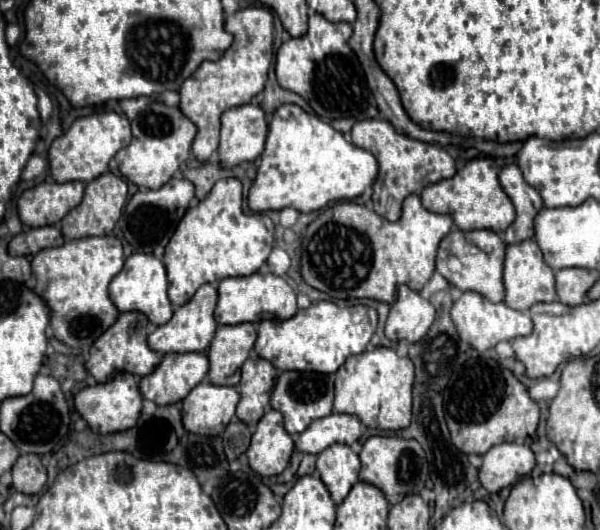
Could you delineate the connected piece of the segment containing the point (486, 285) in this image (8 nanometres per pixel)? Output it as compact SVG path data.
M452 229L442 241L436 257L436 271L444 275L454 287L460 291L476 291L490 299L492 303L504 301L504 255L506 243L498 237L498 233L488 229L478 229L464 233L460 229Z

